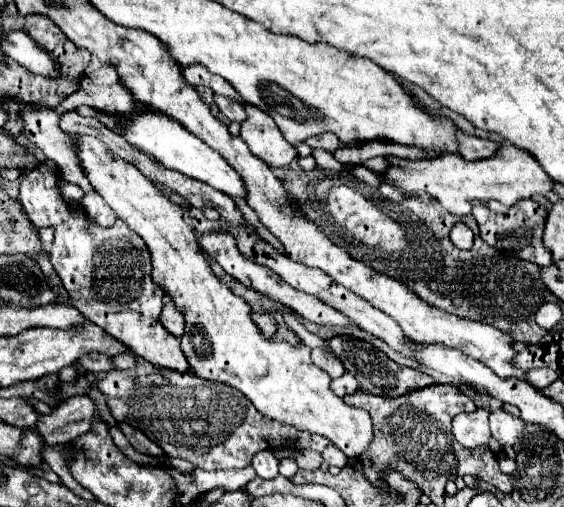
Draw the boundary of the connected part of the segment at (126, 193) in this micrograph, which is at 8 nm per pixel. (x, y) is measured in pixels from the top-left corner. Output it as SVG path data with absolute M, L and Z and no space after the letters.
M76 136L76 146L78 146L78 156L86 168L88 180L92 188L112 206L118 218L122 218L136 234L140 234L150 252L152 252L152 266L154 266L154 282L162 286L172 300L182 308L186 316L186 332L182 336L182 350L192 366L192 372L196 376L202 376L206 380L218 380L222 384L228 384L232 388L238 388L244 392L246 398L252 400L256 410L272 420L296 426L300 430L320 434L328 438L336 448L340 448L348 458L358 458L368 444L372 442L372 420L362 408L352 408L346 406L342 398L334 396L330 392L330 376L322 372L310 358L310 348L302 342L296 346L284 342L274 342L262 336L258 326L252 320L252 308L250 304L236 296L226 284L222 284L216 274L212 272L210 264L206 262L202 250L198 248L196 236L190 232L188 224L182 220L182 210L172 204L134 164L124 162L120 158L108 158L106 154L106 144L102 144L94 136Z

